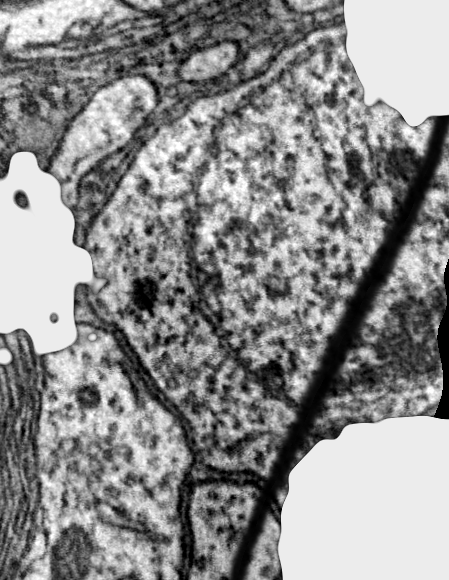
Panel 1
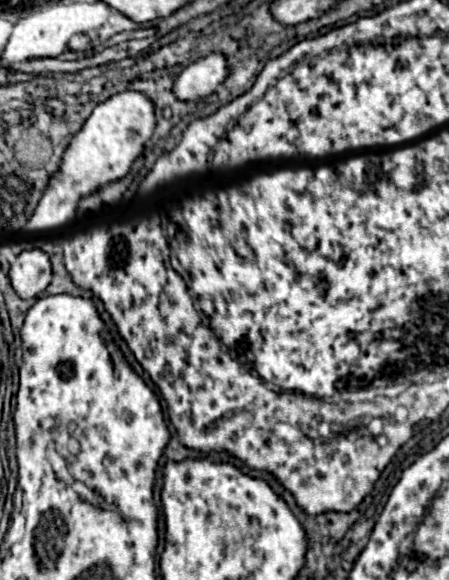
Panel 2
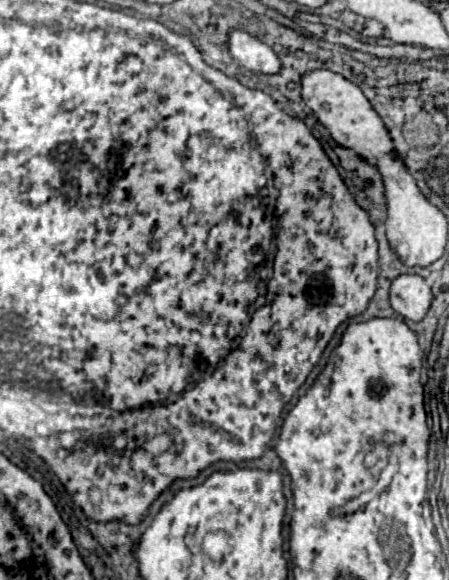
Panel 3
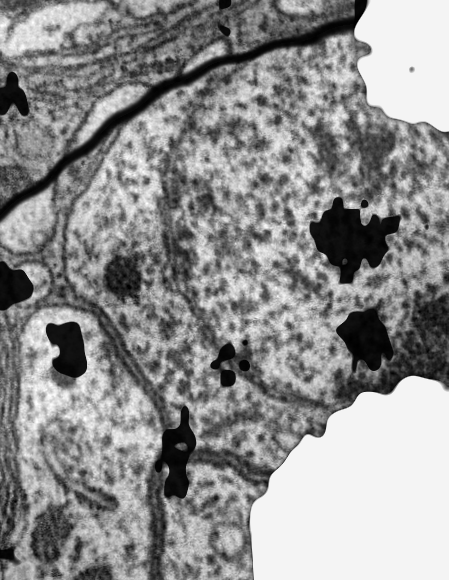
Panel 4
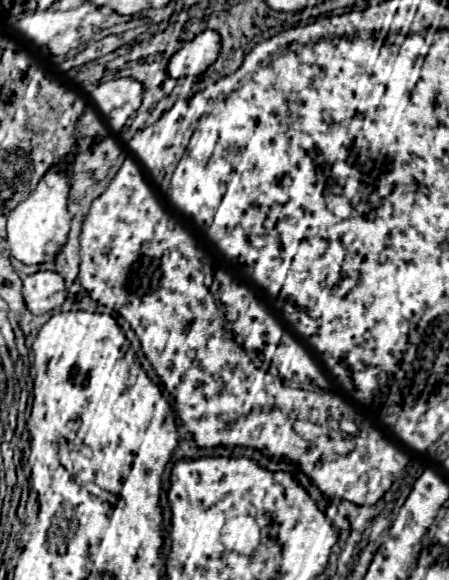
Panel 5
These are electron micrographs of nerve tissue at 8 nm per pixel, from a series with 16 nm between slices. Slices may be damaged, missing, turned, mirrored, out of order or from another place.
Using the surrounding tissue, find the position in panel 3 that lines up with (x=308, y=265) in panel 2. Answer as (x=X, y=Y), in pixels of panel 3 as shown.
(x=135, y=280)

